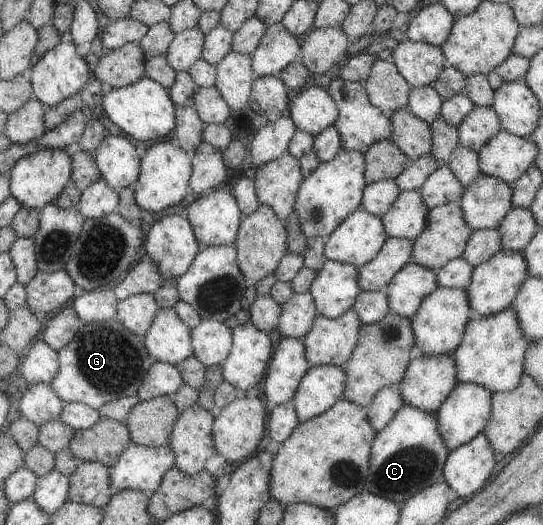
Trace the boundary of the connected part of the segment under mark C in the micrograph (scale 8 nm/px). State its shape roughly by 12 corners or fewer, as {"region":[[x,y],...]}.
{"region":[[402,405],[375,432],[365,491],[398,506],[449,451],[434,412]]}

